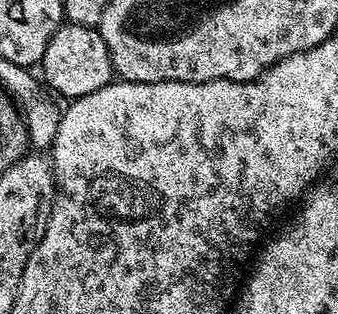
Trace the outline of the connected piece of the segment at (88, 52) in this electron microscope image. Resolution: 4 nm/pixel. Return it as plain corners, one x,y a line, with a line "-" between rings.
69,21
63,22
62,26
56,29
56,33
52,33
48,49
44,49
40,75
45,86
55,96
63,95
66,101
79,99
88,93
96,93
96,89
108,85
115,78
112,57
98,30

